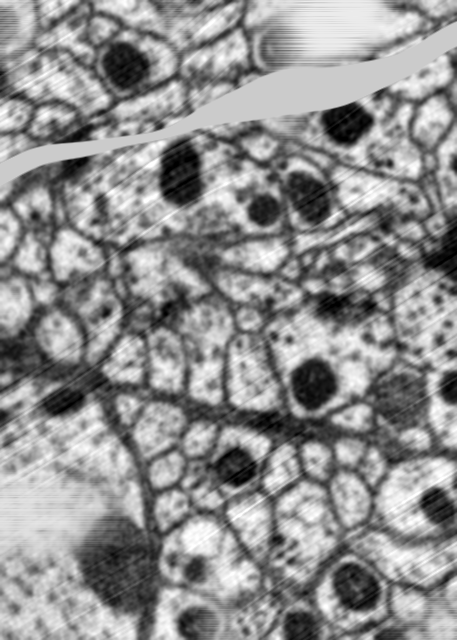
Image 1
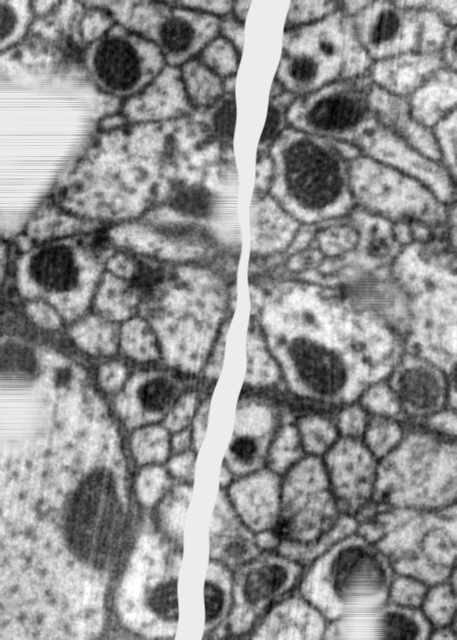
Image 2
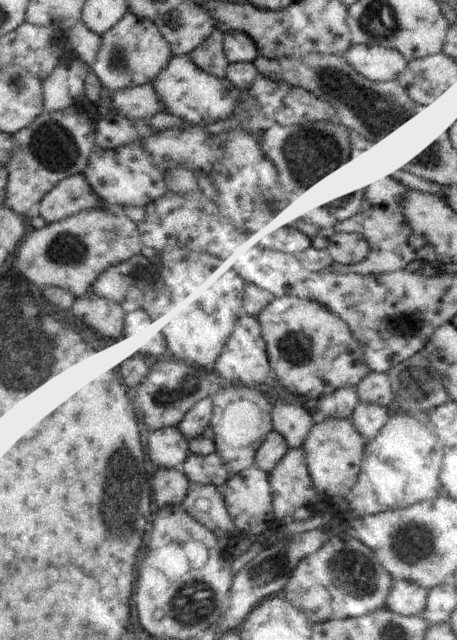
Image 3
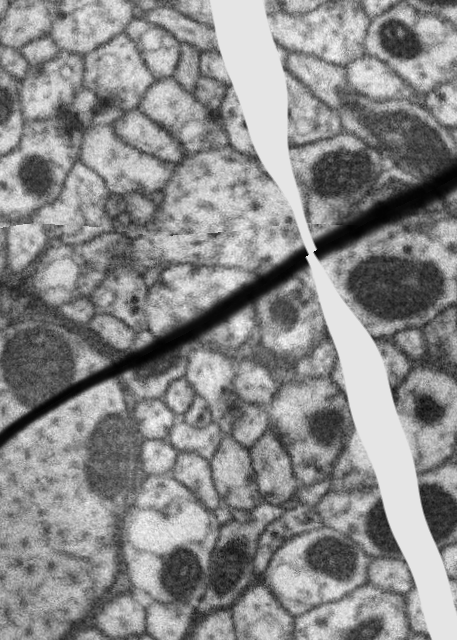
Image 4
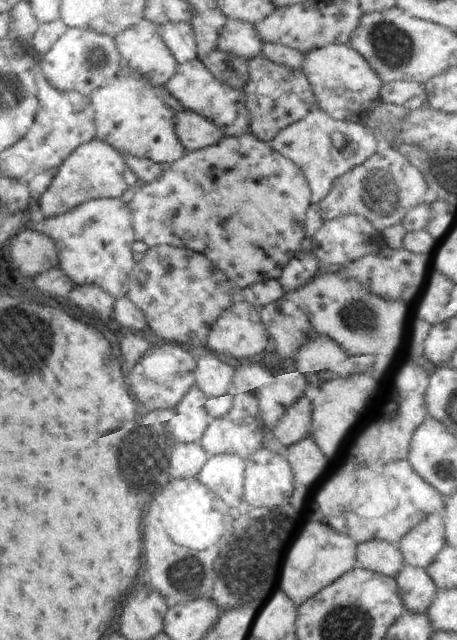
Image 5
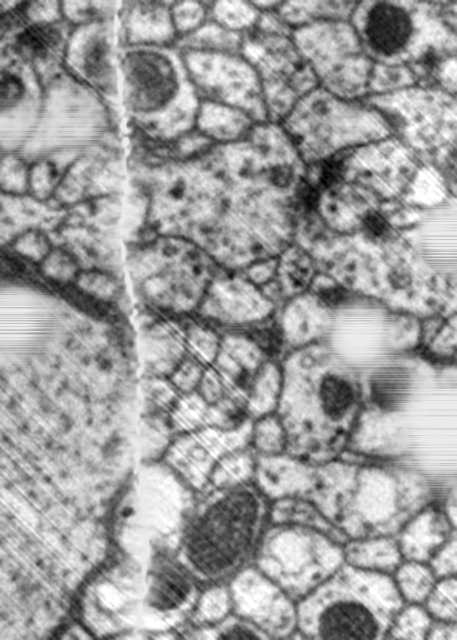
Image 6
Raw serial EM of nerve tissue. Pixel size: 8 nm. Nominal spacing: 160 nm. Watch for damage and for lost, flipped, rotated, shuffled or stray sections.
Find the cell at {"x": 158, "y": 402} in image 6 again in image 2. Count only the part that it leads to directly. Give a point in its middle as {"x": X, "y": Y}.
{"x": 148, "y": 446}

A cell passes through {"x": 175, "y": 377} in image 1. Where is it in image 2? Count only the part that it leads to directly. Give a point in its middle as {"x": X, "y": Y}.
{"x": 139, "y": 346}

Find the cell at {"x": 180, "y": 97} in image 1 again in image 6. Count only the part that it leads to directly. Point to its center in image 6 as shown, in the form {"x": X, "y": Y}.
{"x": 228, "y": 78}

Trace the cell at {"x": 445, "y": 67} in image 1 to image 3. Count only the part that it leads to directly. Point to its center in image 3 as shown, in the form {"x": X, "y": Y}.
{"x": 378, "y": 64}

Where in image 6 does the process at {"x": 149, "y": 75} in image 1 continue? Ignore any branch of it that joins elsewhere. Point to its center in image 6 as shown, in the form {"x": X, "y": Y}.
{"x": 150, "y": 24}

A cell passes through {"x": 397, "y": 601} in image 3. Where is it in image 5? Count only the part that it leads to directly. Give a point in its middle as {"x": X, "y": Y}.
{"x": 376, "y": 556}

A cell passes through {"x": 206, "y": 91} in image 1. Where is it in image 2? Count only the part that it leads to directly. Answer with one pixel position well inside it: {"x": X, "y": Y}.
{"x": 204, "y": 87}

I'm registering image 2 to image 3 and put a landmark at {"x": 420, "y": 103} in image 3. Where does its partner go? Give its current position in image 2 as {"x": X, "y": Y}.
{"x": 431, "y": 112}

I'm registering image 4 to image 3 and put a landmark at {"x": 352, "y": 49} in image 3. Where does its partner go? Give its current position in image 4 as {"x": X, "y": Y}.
{"x": 371, "y": 67}

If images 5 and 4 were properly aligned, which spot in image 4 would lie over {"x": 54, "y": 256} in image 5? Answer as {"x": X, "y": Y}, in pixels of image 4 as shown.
{"x": 72, "y": 272}

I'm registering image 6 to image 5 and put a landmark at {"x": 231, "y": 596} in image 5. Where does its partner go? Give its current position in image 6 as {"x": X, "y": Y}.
{"x": 208, "y": 586}

